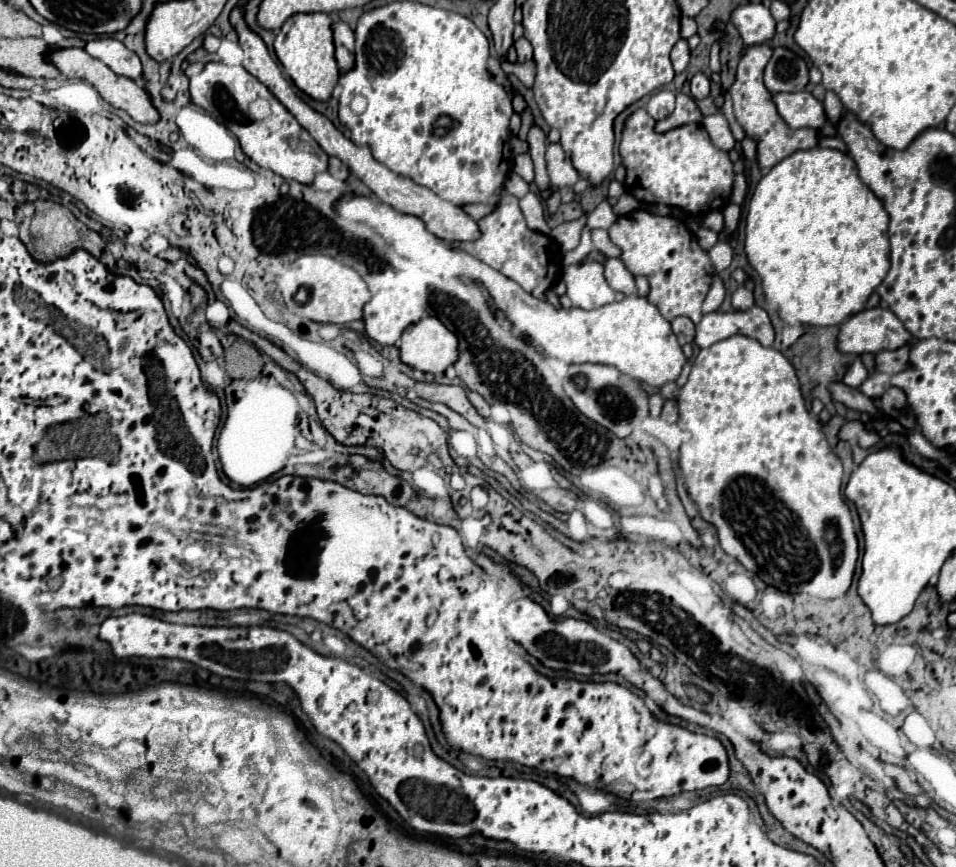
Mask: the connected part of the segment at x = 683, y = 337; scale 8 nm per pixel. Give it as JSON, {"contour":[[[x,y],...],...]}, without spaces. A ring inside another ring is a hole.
{"contour":[[[675,317],[671,321],[671,329],[677,335],[679,345],[693,343],[693,339],[695,339],[695,325],[691,323],[691,319],[687,319],[687,317]]]}

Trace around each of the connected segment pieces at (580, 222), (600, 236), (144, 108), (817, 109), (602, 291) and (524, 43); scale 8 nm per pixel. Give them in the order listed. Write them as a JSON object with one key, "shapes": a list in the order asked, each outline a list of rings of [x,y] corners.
{"shapes":[[[[584,214],[577,221],[561,223],[551,231],[551,239],[555,239],[563,251],[575,249],[579,245],[581,232],[585,227],[586,221],[587,215]]],[[[595,229],[593,245],[595,245],[595,249],[599,249],[601,253],[605,253],[607,257],[619,257],[619,247],[611,243],[609,233],[607,233],[605,229]]],[[[67,47],[67,49],[53,49],[45,55],[47,63],[51,63],[53,67],[59,69],[59,73],[67,79],[85,79],[89,81],[99,93],[101,97],[111,103],[113,107],[117,109],[123,109],[127,111],[135,121],[139,123],[155,123],[159,121],[159,113],[155,111],[155,107],[151,105],[151,99],[147,95],[147,91],[137,85],[133,79],[127,79],[127,77],[121,77],[121,75],[115,75],[105,63],[101,63],[99,59],[93,59],[91,55],[87,55],[83,49],[77,49],[77,47]]],[[[807,91],[777,93],[777,95],[771,95],[771,99],[773,99],[775,107],[777,107],[777,113],[793,129],[799,129],[799,127],[821,129],[823,123],[825,123],[823,103],[817,101]]],[[[585,261],[563,269],[563,281],[567,277],[567,297],[575,307],[597,309],[615,299],[615,291],[603,277],[603,265],[597,261]]],[[[521,37],[521,39],[517,39],[517,41],[515,41],[515,49],[517,49],[519,63],[533,59],[533,47],[531,47],[531,43],[529,43],[525,37]]]]}

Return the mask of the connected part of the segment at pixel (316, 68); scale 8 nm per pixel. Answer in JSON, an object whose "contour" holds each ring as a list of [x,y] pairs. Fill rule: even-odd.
{"contour":[[[299,13],[285,21],[275,37],[275,55],[285,73],[297,89],[315,101],[327,101],[339,79],[339,67],[335,63],[335,47],[331,39],[331,15],[327,13]]]}

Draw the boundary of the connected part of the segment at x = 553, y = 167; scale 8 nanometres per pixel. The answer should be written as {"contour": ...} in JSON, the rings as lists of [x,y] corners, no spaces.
{"contour":[[[551,143],[547,147],[545,157],[547,157],[547,171],[553,187],[563,189],[563,187],[573,187],[577,183],[579,173],[573,169],[573,165],[569,165],[569,157],[565,155],[559,143]]]}

